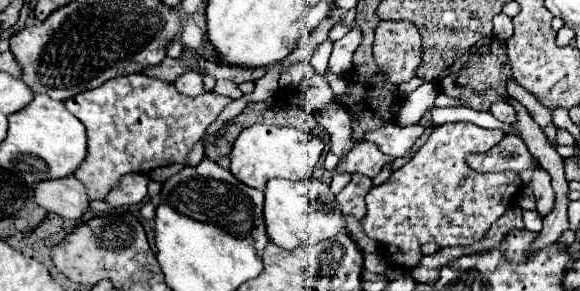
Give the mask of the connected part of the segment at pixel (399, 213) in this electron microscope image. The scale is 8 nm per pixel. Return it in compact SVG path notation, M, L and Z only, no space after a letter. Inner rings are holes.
M444 123L434 127L432 135L426 143L416 151L410 163L396 169L390 179L378 187L372 187L366 195L368 213L362 221L366 235L376 239L386 249L386 259L390 265L406 265L414 267L420 261L420 247L428 241L438 245L470 245L484 237L488 227L506 211L512 199L522 189L522 183L514 171L504 173L478 173L468 167L466 157L490 151L500 139L504 131L484 129L474 123Z

